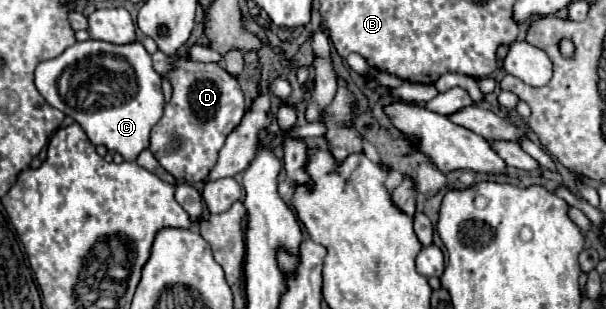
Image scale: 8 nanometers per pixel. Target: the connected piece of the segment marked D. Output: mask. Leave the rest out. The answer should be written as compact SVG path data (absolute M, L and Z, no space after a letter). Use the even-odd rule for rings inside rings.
M160 50L152 54L152 62L154 70L172 84L172 100L166 104L164 116L152 128L150 152L178 182L194 186L204 182L214 170L226 136L244 116L246 102L242 88L220 62L196 62L188 54L168 56Z

